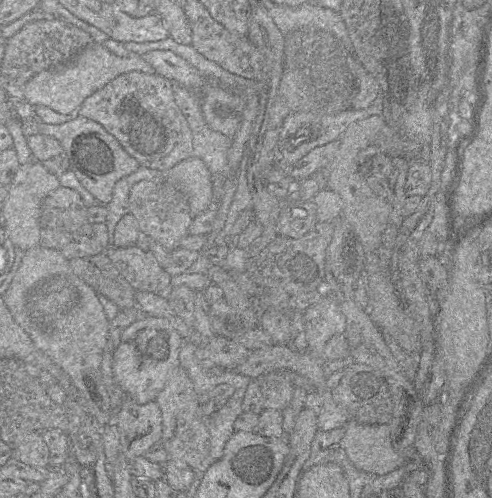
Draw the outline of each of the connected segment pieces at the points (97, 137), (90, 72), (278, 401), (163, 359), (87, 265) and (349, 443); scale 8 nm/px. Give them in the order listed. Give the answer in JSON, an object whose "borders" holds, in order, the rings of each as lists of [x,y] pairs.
{"borders":[[[[79,115],[63,124],[23,124],[23,133],[26,137],[41,134],[57,139],[66,152],[70,169],[102,205],[111,201],[115,183],[140,166],[139,162],[128,154],[119,141],[101,124]]],[[[93,42],[81,49],[68,62],[33,76],[25,86],[24,100],[32,106],[42,105],[60,114],[74,114],[88,96],[115,77],[130,71],[155,73],[153,67],[140,54],[129,52],[127,56],[119,57],[102,44]]],[[[272,371],[258,378],[262,395],[263,409],[283,411],[291,400],[294,386],[289,380],[289,371]]],[[[142,315],[125,328],[113,352],[112,370],[116,383],[126,397],[138,404],[155,400],[174,369],[180,366],[182,344],[180,333],[163,317]]],[[[103,250],[101,253],[69,260],[71,272],[117,305],[119,310],[136,306],[137,292],[120,274]]],[[[348,422],[341,447],[358,469],[374,476],[386,475],[407,462],[392,446],[389,424]]]]}

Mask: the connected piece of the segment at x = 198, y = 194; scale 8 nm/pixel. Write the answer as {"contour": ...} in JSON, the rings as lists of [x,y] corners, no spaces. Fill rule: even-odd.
{"contour":[[[189,157],[163,172],[163,177],[184,193],[191,214],[203,212],[212,199],[212,176],[205,162]]]}

